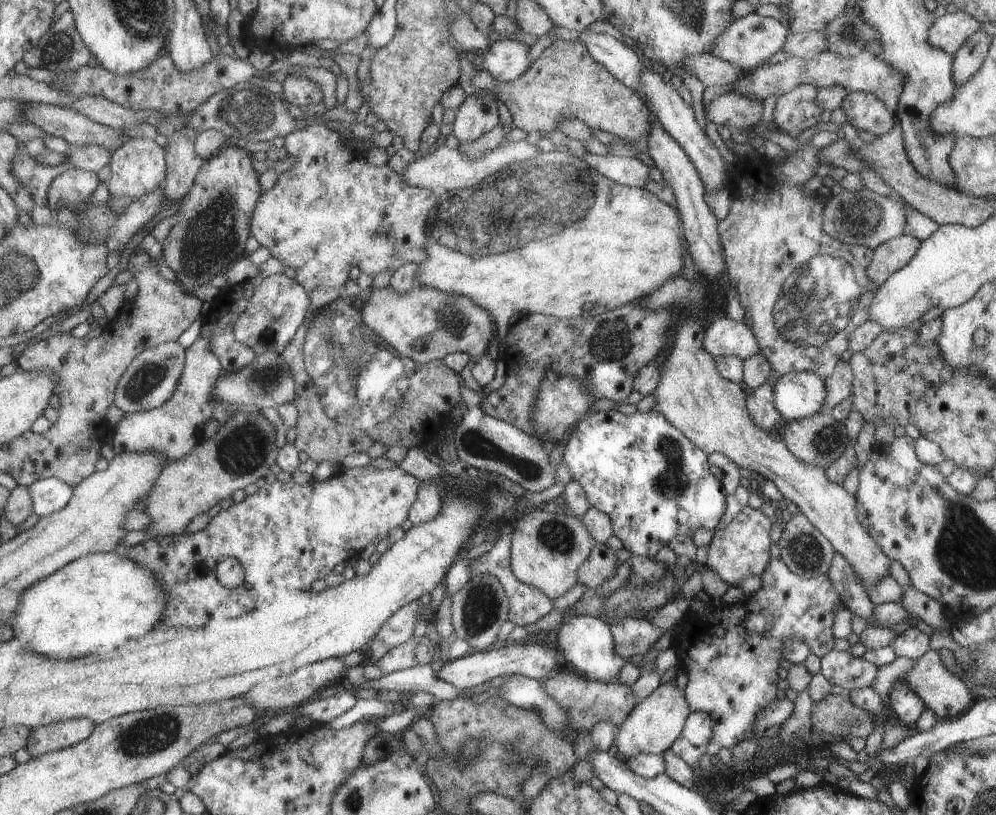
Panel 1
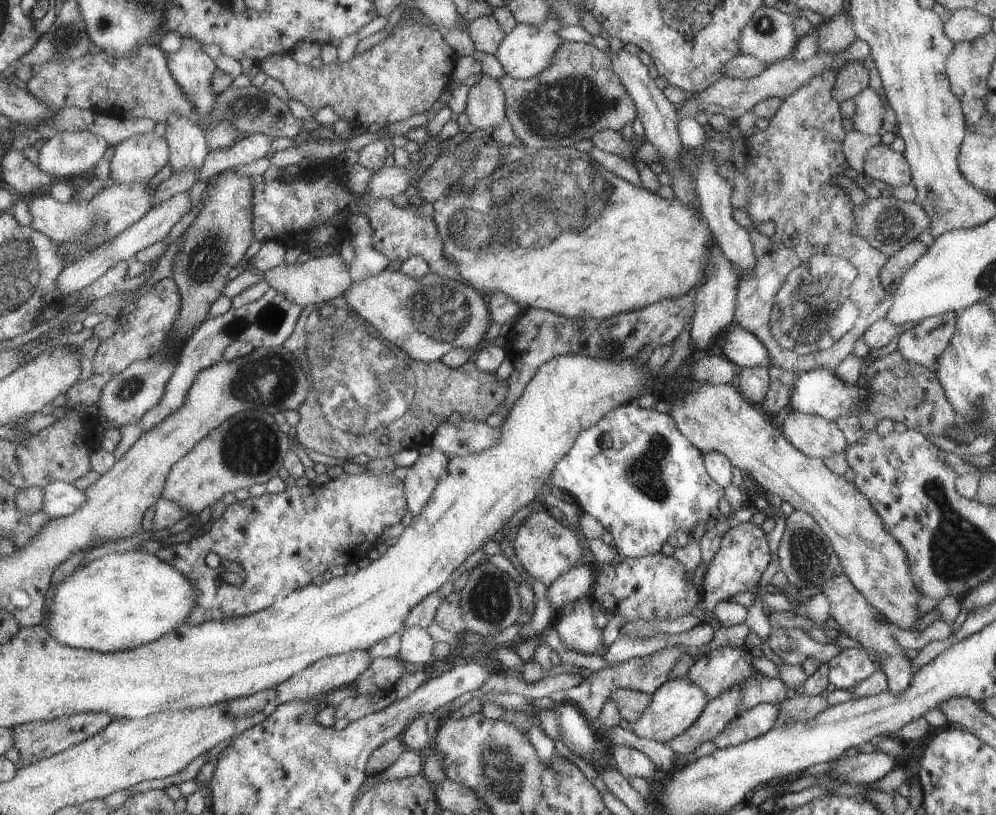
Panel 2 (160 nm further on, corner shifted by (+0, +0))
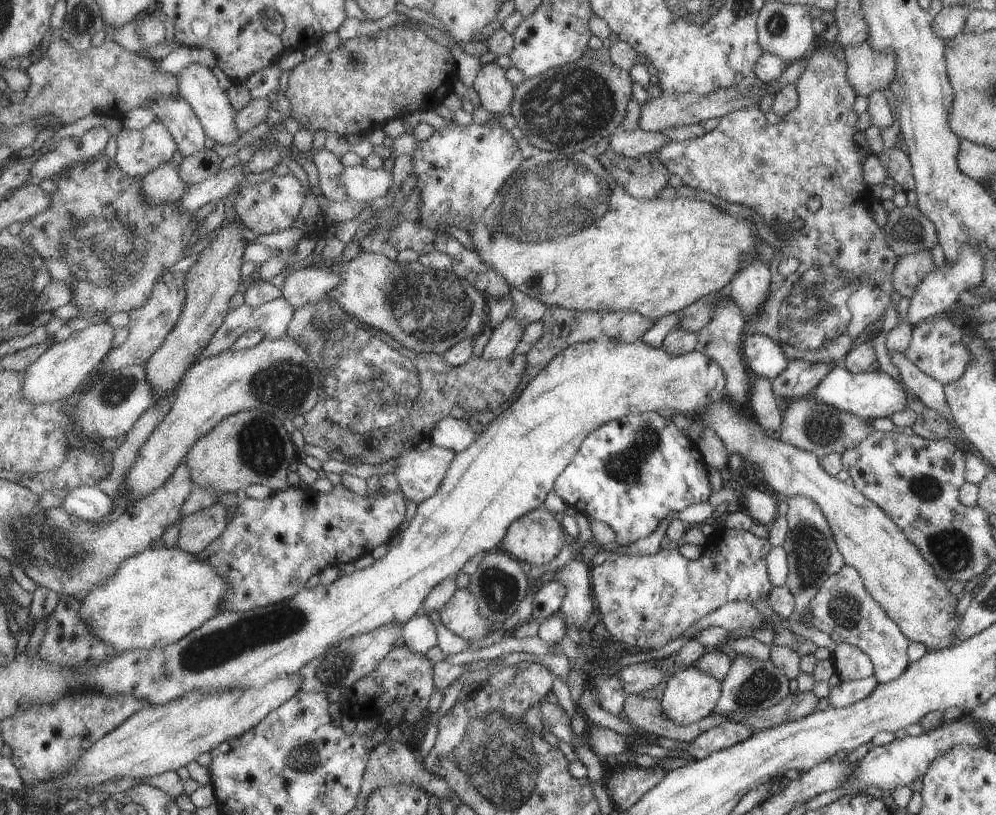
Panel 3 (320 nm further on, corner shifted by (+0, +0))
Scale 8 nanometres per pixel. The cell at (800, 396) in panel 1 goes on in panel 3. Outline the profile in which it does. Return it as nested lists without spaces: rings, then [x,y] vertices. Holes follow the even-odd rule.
[[[843,366],[835,367],[809,396],[838,411],[848,412],[862,419],[889,418],[891,414],[907,408],[905,393],[899,382],[880,369],[852,373]]]

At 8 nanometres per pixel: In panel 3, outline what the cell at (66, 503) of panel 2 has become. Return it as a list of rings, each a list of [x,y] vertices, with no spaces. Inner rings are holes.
[[[83,485],[73,489],[66,496],[61,507],[68,510],[68,514],[78,516],[80,519],[94,521],[103,520],[113,512],[116,502],[99,487]]]

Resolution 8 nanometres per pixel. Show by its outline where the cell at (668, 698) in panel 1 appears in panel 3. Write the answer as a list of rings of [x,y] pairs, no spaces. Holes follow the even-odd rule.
[[[693,665],[669,675],[665,681],[665,688],[660,698],[660,709],[669,720],[678,725],[688,725],[707,717],[720,698],[721,680]]]

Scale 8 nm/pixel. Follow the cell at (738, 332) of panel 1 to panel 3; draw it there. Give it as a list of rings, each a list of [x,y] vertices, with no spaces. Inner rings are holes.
[[[744,335],[740,349],[747,368],[756,376],[770,381],[783,372],[790,361],[781,350],[779,342],[773,342],[767,335]]]

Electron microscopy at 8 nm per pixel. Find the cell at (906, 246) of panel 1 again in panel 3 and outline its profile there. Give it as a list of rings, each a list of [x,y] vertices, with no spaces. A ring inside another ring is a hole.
[[[929,250],[903,255],[892,270],[892,287],[901,297],[909,299],[920,280],[935,268]]]

